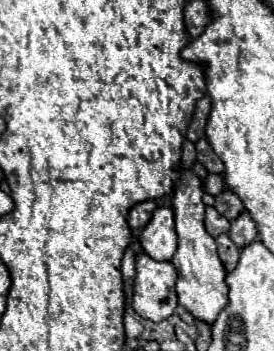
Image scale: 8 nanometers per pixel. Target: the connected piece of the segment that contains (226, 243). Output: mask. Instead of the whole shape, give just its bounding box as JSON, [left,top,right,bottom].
[217,234,239,272]

